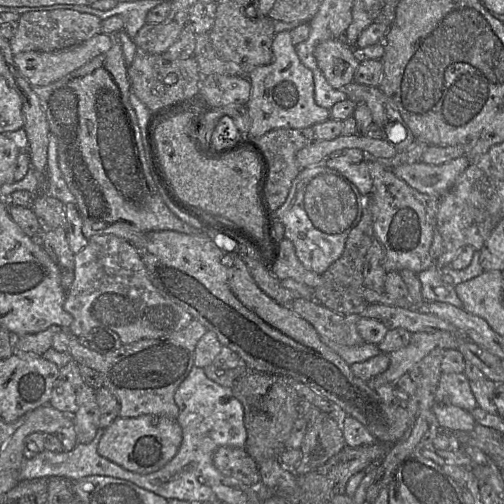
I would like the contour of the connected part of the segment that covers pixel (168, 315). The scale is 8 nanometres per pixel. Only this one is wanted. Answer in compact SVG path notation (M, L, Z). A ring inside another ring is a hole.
M93 236L74 260L74 281L67 292L64 309L73 317L69 330L77 337L95 328L107 328L114 331L125 345L142 339L167 337L194 319L158 291L148 276L138 249L122 238Z

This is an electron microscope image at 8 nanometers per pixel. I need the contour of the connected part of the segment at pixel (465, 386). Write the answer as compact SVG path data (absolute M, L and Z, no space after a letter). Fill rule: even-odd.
M442 373L435 393L435 402L453 405L471 411L477 402L470 388L470 381L462 373Z

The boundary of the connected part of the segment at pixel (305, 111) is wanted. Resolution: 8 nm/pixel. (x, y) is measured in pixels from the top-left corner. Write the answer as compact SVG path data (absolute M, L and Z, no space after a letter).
M290 31L276 33L272 42L272 52L272 63L256 67L247 76L251 83L250 98L246 104L251 118L248 135L260 137L272 129L300 129L328 120L330 110L316 103L313 73L300 61Z

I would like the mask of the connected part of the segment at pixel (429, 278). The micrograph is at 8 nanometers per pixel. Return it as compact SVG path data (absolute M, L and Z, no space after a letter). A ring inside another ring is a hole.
M476 250L468 267L462 270L454 270L450 265L437 267L433 264L426 270L418 273L418 278L422 287L422 296L427 302L450 303L457 308L462 308L462 302L458 298L455 287L465 281L473 279L484 272L480 265L480 251ZM444 287L448 291L445 297L435 294L435 288Z

